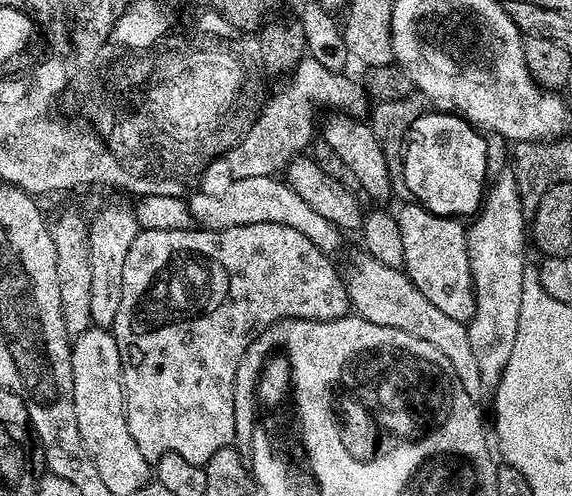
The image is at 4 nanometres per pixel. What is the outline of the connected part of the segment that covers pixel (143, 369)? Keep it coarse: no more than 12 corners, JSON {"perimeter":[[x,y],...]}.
{"perimeter":[[275,222],[138,231],[112,334],[139,454],[205,465],[280,320],[350,311]]}

